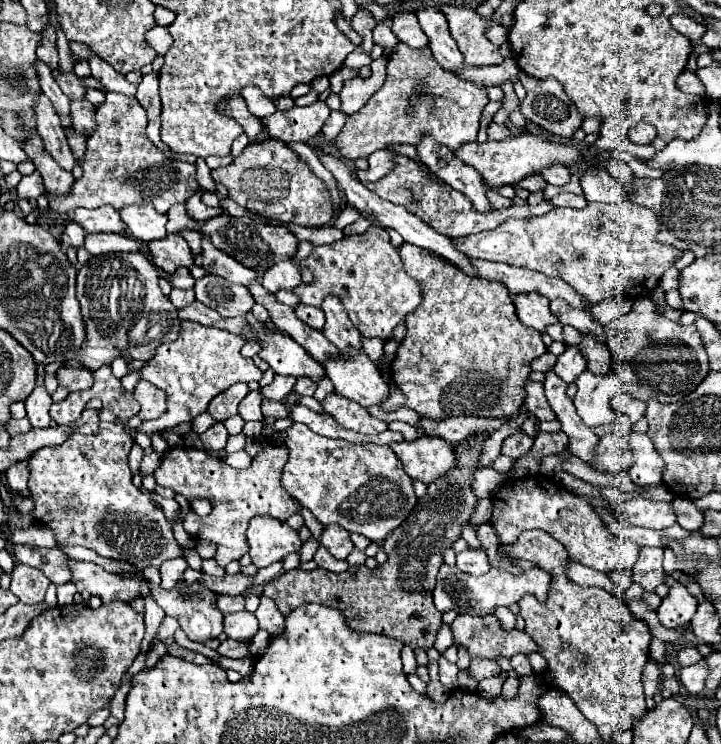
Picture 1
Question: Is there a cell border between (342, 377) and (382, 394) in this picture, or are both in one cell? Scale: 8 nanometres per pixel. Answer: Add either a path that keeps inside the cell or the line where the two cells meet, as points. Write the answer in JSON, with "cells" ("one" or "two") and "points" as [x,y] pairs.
{"cells":"one","points":[[357,385]]}

